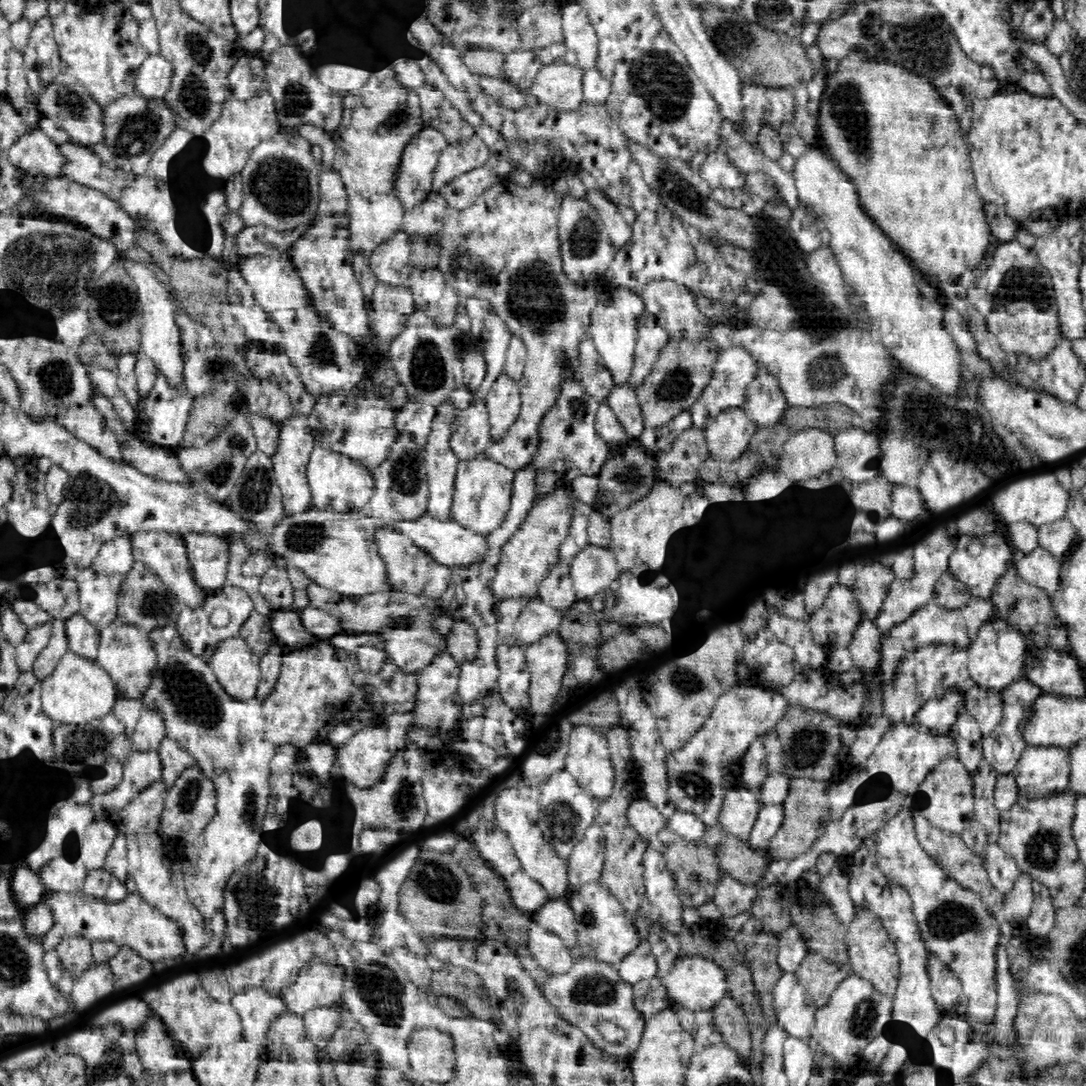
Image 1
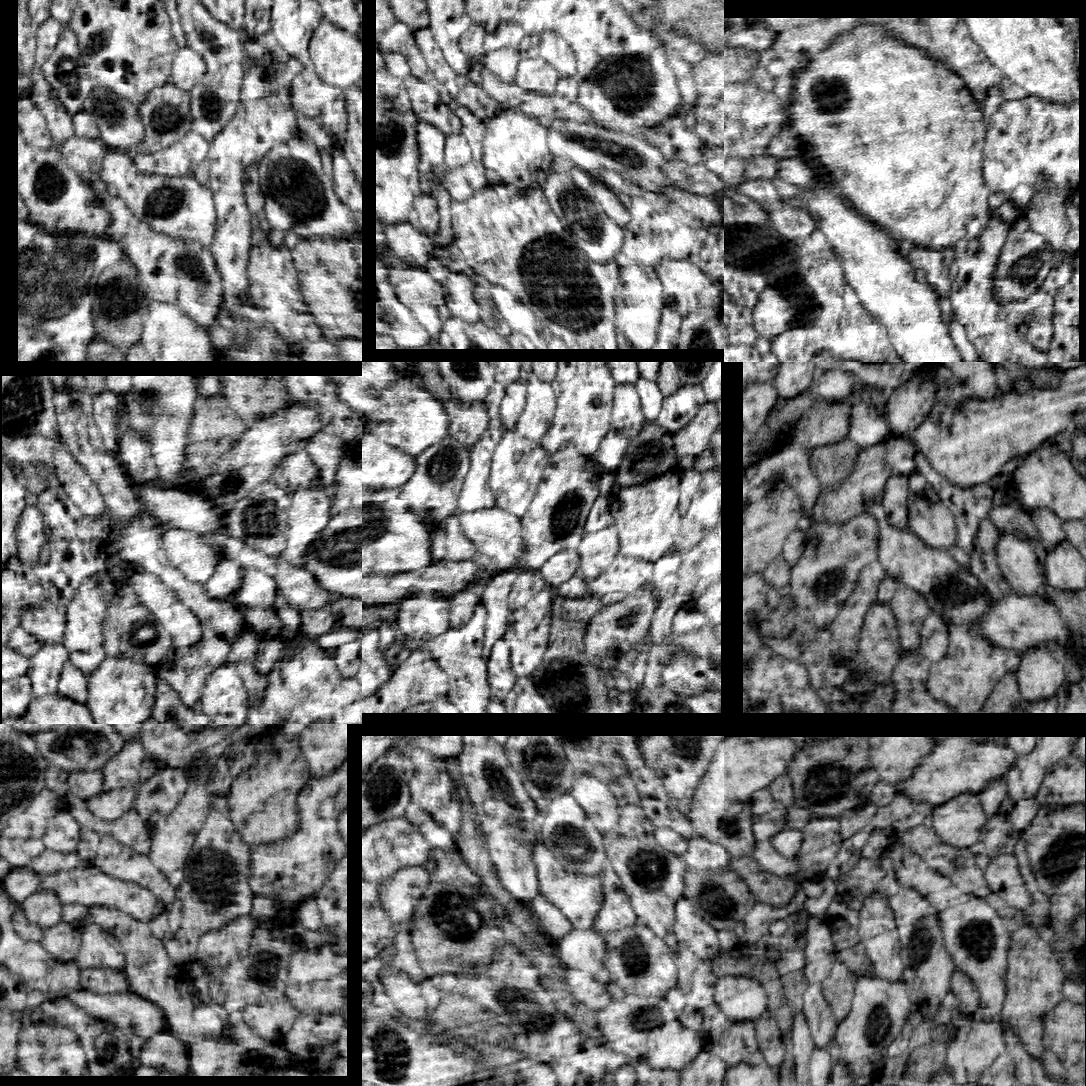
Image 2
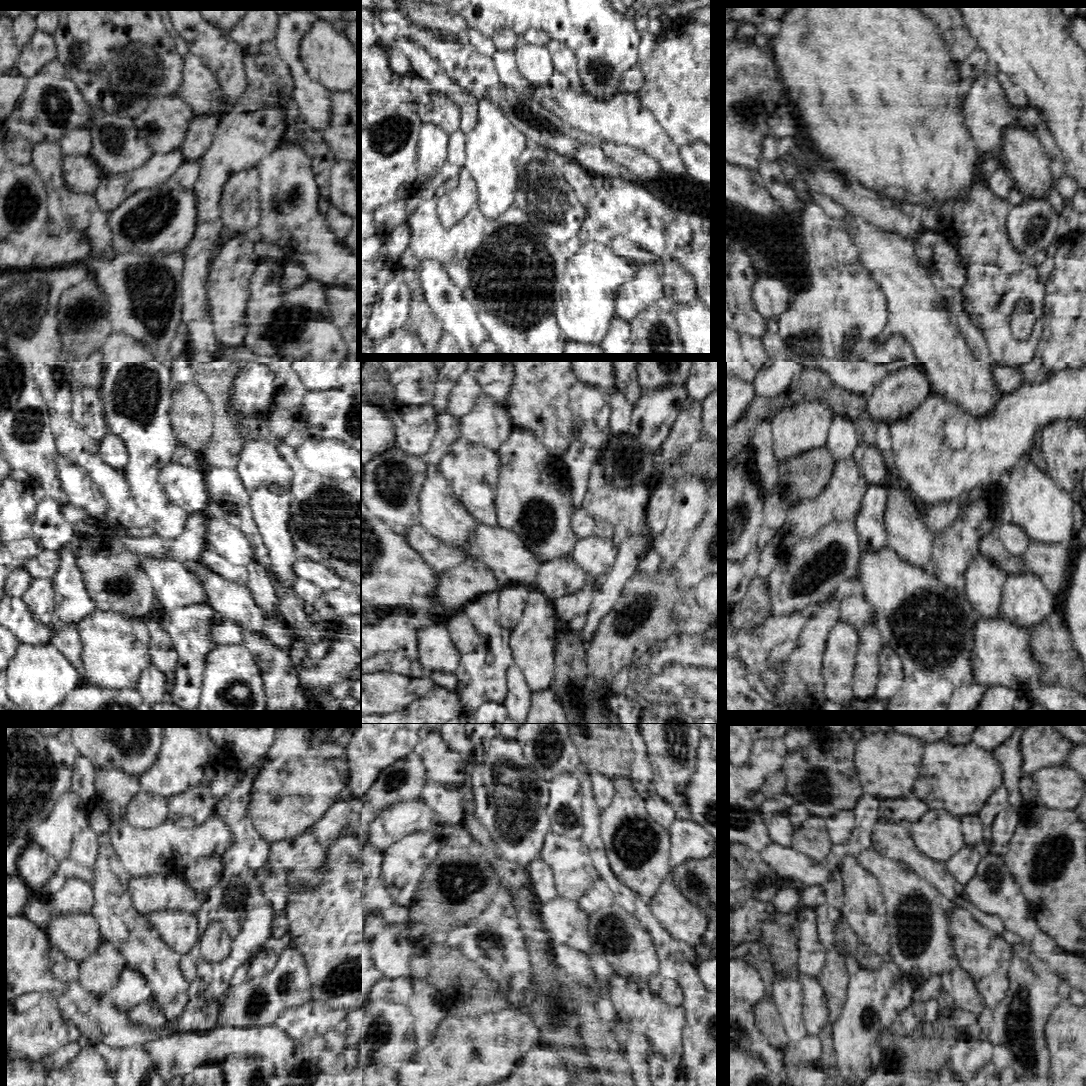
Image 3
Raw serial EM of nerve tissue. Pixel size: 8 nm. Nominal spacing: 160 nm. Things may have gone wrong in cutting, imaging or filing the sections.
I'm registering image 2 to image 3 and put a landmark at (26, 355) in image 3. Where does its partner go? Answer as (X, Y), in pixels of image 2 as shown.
(60, 332)

